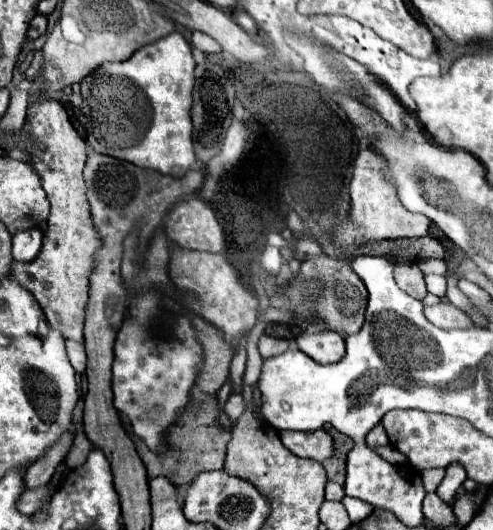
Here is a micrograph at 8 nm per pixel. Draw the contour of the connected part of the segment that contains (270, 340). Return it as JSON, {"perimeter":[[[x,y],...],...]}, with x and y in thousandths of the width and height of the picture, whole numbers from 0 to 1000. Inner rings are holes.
{"perimeter":[[[531,632],[527,643],[523,643],[523,658],[527,658],[527,670],[535,677],[560,674],[560,670],[568,670],[568,666],[576,666],[584,658],[584,643],[580,640],[560,640],[560,636]]]}

